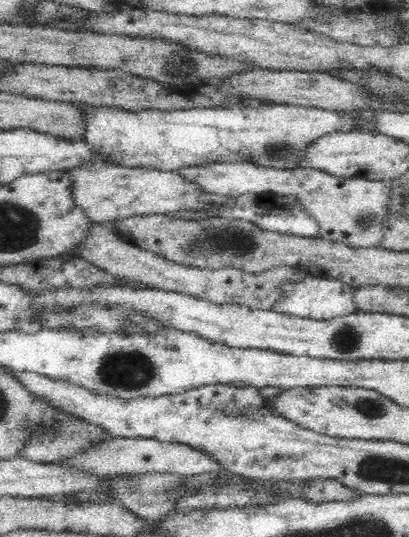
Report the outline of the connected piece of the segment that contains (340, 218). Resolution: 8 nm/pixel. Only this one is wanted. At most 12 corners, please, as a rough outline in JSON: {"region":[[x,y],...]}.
{"region":[[245,162],[182,168],[186,182],[229,197],[292,194],[320,237],[379,247],[384,181],[311,167]]}

